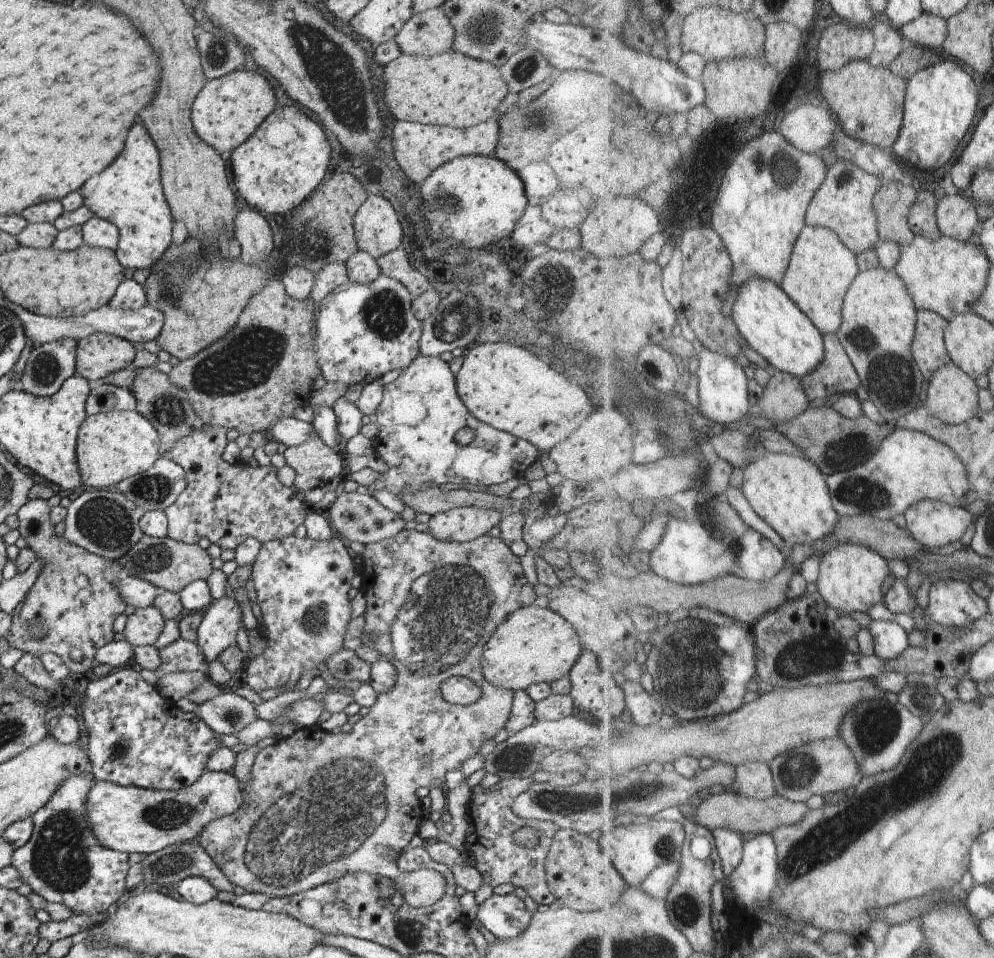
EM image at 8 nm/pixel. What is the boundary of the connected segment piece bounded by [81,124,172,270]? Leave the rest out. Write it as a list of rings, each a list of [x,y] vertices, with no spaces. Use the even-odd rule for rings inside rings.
[[[134,124],[134,128],[130,130],[130,134],[126,138],[126,148],[122,150],[122,154],[106,170],[102,170],[94,178],[90,178],[84,184],[84,190],[81,191],[84,205],[93,212],[93,216],[109,220],[118,228],[119,239],[114,251],[118,262],[124,268],[130,268],[130,270],[150,269],[156,260],[160,260],[164,256],[164,252],[172,244],[172,211],[163,193],[158,150],[156,150],[154,142],[150,140],[148,132],[140,124]]]

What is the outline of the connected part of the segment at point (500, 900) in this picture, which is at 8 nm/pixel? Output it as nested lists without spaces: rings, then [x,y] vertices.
[[[514,893],[492,895],[478,905],[476,914],[481,926],[490,930],[498,940],[510,940],[520,936],[532,920],[524,901]]]

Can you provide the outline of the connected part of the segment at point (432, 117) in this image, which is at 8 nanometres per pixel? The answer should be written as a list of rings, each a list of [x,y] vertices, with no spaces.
[[[444,52],[432,56],[400,55],[383,68],[384,103],[396,121],[414,121],[427,125],[448,125],[470,128],[495,118],[508,94],[508,86],[499,68],[486,61],[472,60],[459,52]]]

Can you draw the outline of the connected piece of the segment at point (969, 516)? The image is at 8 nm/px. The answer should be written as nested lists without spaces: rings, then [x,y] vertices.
[[[924,500],[905,515],[908,528],[926,548],[940,548],[962,540],[978,517],[968,507],[956,507],[944,501]]]

